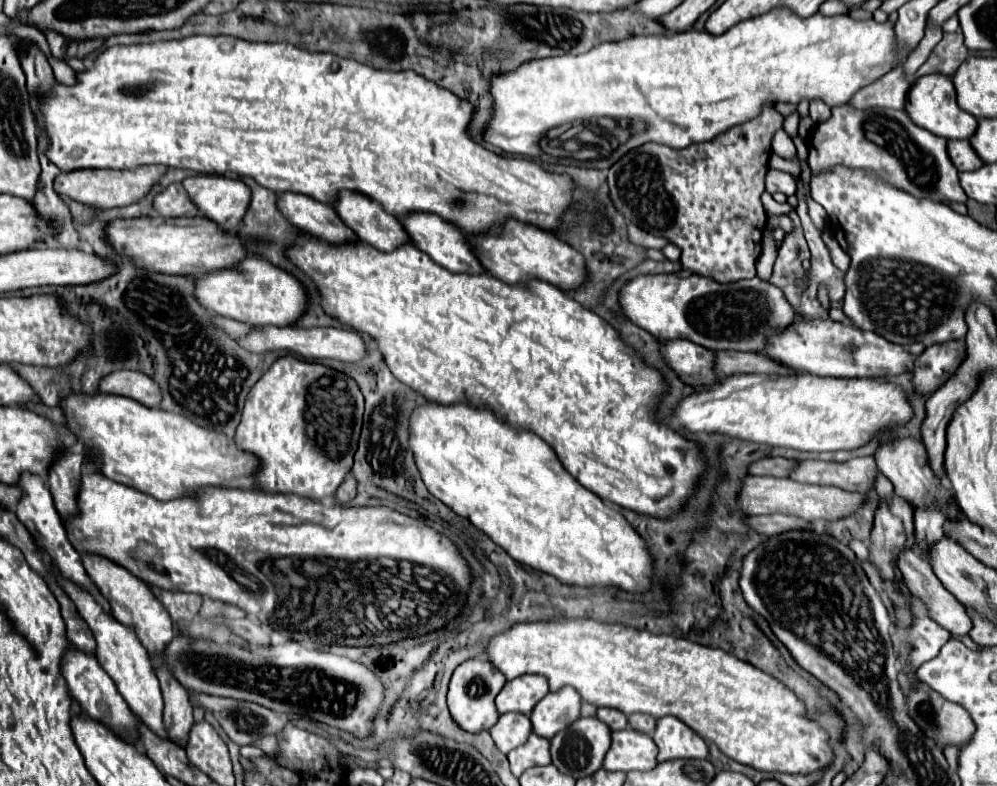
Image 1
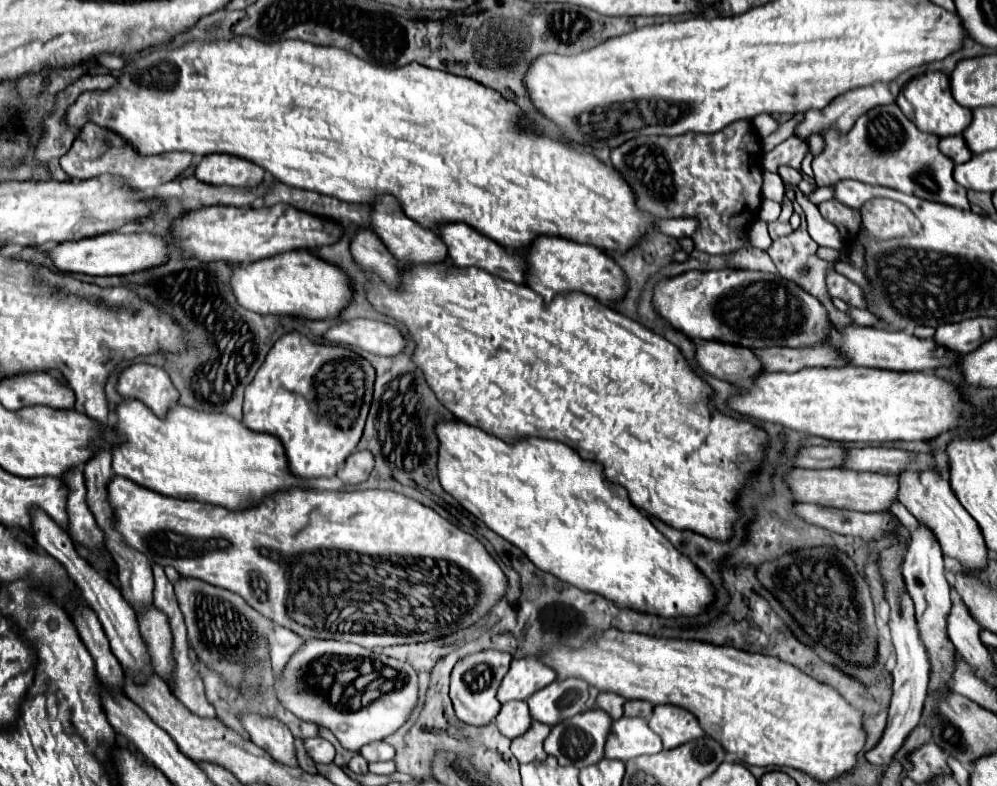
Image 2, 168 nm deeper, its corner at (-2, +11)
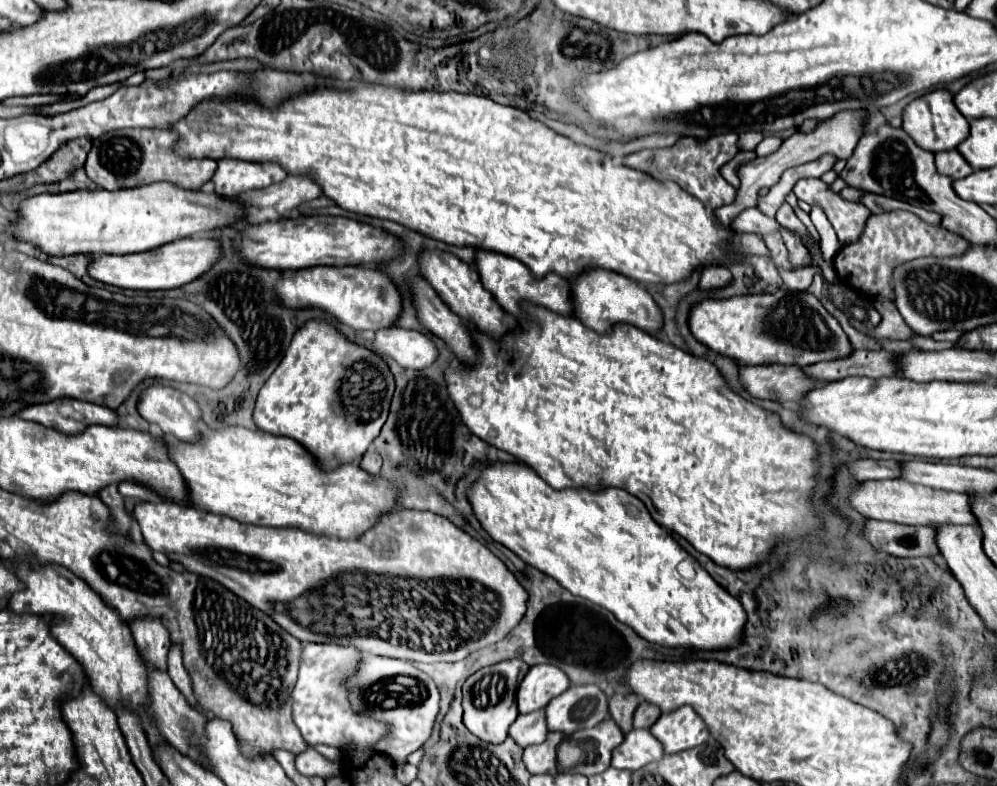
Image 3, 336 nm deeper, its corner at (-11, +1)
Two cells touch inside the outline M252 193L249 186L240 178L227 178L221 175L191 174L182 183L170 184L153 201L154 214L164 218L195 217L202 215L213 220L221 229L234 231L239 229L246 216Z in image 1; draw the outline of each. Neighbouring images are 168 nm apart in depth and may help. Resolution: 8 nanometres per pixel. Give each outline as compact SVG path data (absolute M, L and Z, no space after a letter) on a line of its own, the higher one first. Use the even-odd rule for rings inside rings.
M191 174L182 182L189 199L197 205L200 215L213 220L221 229L234 231L239 229L241 221L246 216L252 193L249 186L245 185L240 178L227 178L221 175Z
M182 183L170 184L153 201L154 214L164 218L200 216L197 205L189 199Z

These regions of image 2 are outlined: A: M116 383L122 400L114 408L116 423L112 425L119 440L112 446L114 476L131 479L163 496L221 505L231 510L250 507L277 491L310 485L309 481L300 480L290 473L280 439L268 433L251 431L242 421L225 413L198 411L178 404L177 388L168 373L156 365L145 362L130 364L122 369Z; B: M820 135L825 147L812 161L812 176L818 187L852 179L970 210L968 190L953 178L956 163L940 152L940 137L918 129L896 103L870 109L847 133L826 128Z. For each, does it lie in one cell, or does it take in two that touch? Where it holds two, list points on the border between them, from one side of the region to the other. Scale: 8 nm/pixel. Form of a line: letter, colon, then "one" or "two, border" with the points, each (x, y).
A: two, border (122, 398), (134, 397), (159, 416), (163, 416), (175, 403), (177, 404)
B: one

